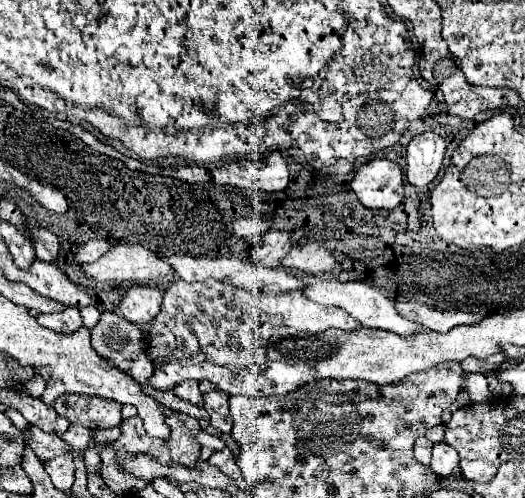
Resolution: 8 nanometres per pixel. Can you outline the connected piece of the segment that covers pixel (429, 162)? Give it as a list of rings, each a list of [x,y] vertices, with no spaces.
[[[434,132],[418,134],[406,148],[406,180],[412,186],[428,186],[442,168],[444,140]]]

